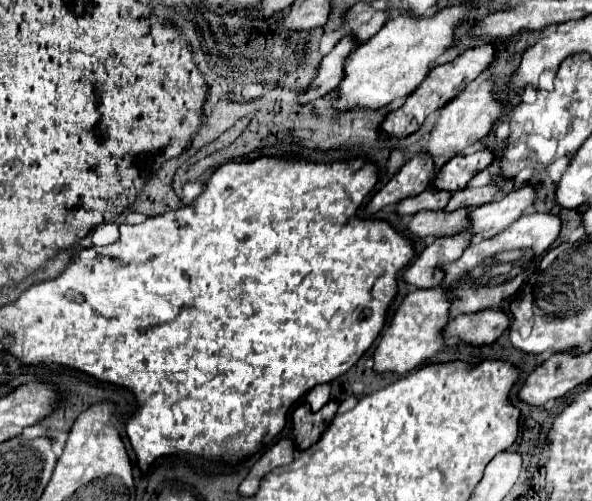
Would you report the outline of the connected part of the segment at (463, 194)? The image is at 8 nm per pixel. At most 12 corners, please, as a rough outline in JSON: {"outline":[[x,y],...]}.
{"outline":[[499,184],[453,192],[445,210],[479,206],[501,194]]}

